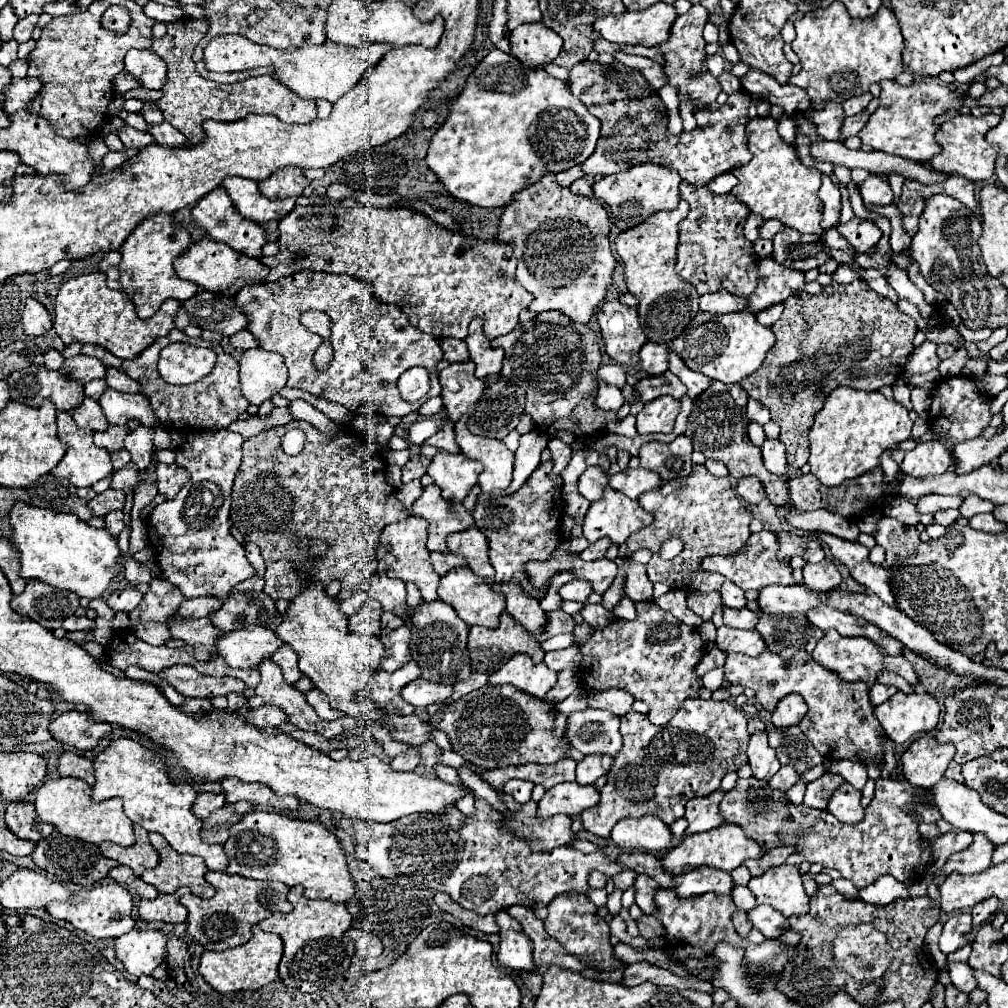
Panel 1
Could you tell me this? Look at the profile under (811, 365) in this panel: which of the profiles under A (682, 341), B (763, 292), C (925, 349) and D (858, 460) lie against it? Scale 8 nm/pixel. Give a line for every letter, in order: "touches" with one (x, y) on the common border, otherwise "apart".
A: touches (764, 358)
B: touches (791, 295)
C: touches (906, 361)
D: touches (823, 405)

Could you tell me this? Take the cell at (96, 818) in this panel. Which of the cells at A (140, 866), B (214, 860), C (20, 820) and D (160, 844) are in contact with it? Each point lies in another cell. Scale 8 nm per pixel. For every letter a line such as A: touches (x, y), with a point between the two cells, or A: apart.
A: touches (122, 844)
B: touches (110, 798)
C: touches (40, 820)
D: apart

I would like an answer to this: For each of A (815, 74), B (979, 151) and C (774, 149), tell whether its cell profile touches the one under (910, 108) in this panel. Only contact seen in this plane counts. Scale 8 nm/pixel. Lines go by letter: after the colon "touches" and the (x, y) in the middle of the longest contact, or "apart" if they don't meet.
A: touches (887, 79)
B: touches (937, 144)
C: apart

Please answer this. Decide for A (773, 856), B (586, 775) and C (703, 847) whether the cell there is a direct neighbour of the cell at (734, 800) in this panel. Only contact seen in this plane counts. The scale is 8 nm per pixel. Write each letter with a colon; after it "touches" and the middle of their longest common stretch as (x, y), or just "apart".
A: touches (782, 846)
B: apart
C: touches (745, 833)

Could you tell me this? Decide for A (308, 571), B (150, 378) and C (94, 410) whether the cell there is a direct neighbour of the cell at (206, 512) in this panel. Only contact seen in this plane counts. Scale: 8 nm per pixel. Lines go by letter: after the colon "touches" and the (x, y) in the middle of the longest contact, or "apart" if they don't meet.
A: touches (233, 482)
B: touches (208, 430)
C: apart

